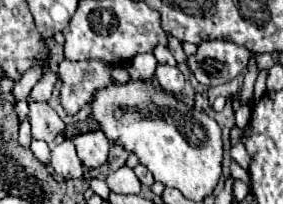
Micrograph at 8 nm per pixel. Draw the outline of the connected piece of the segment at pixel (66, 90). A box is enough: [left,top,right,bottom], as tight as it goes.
[59,61,111,115]

